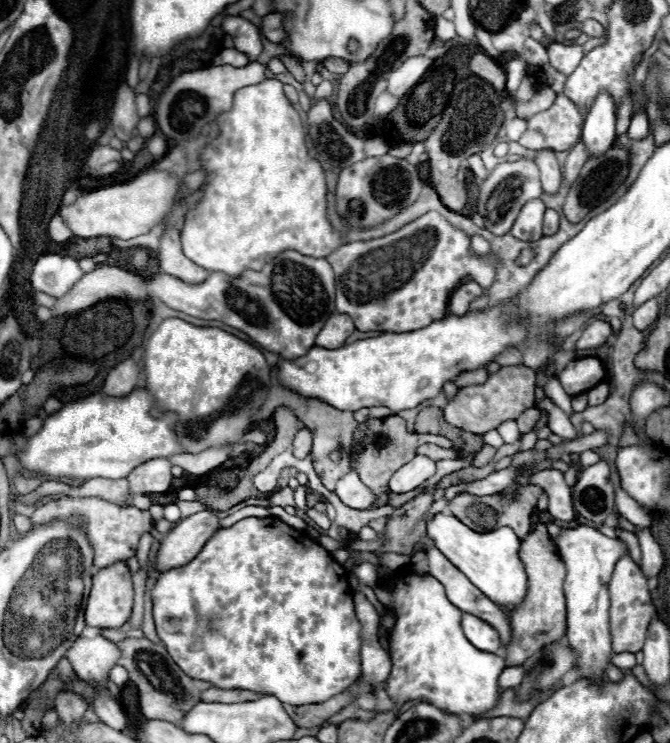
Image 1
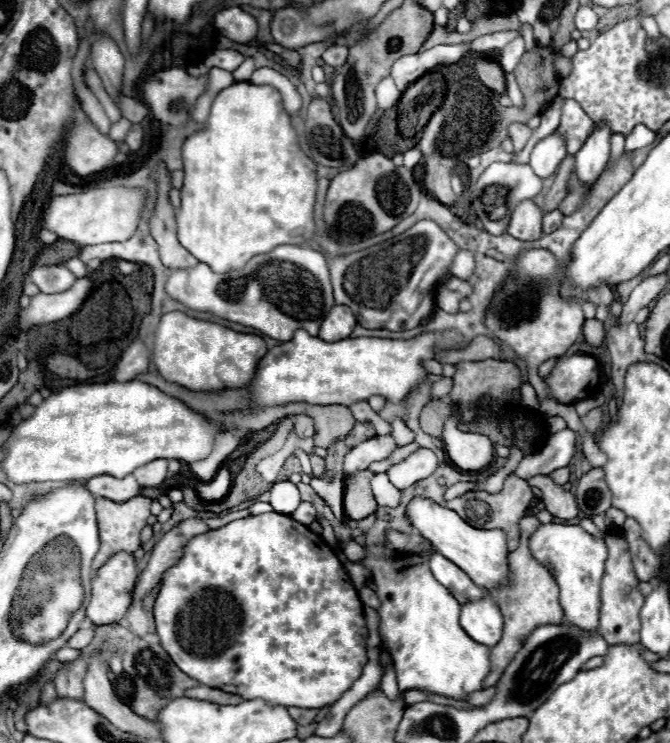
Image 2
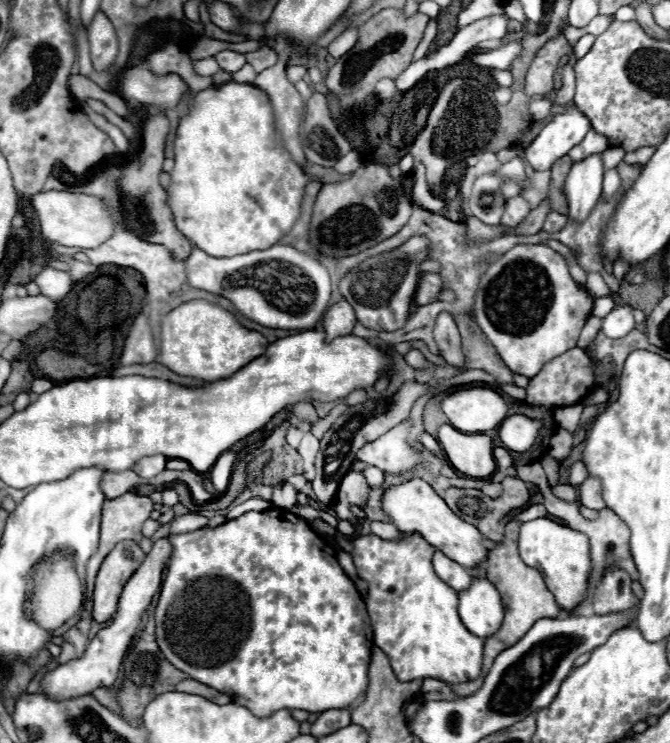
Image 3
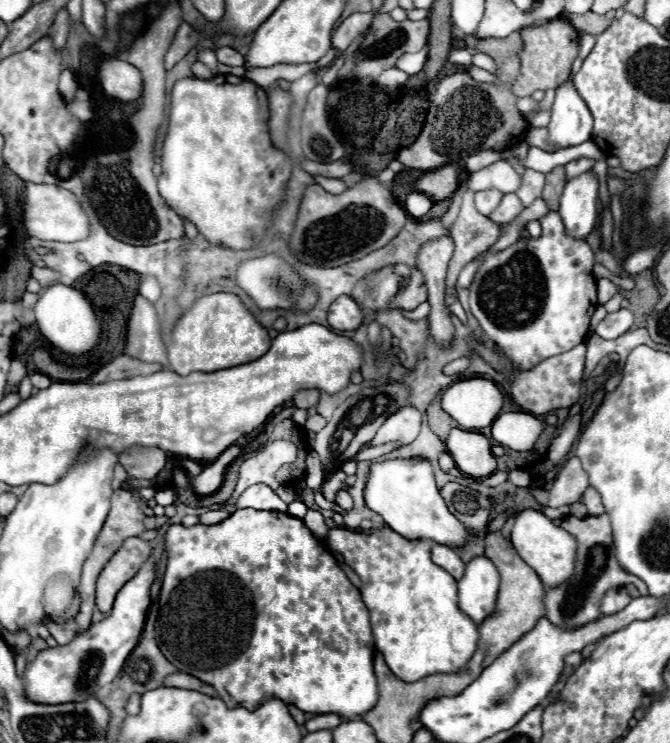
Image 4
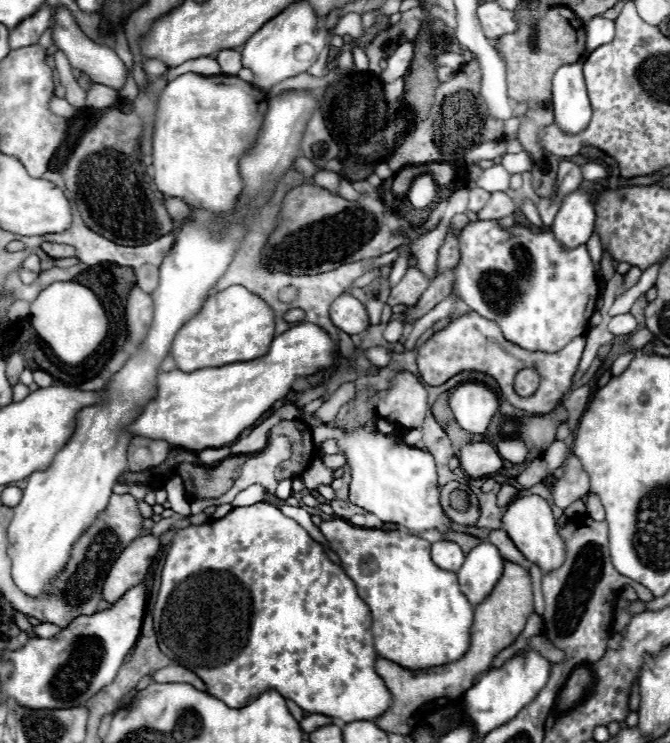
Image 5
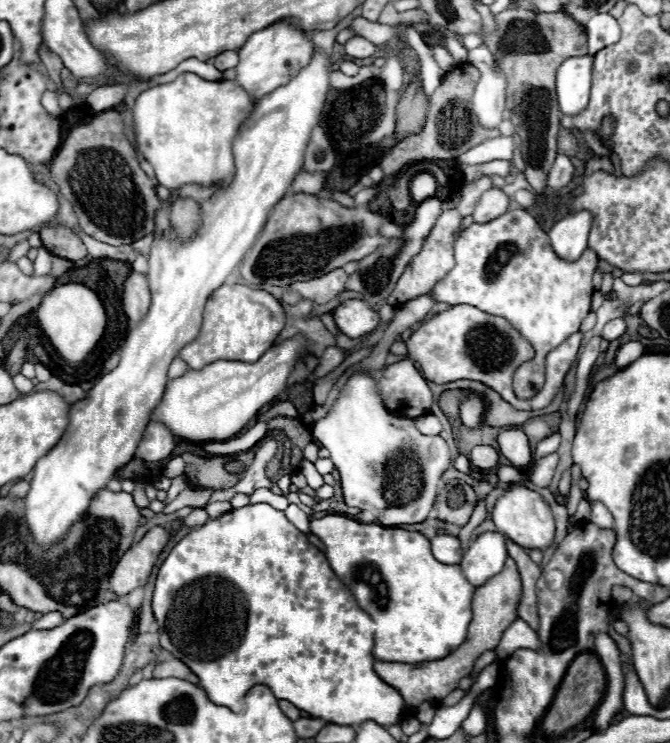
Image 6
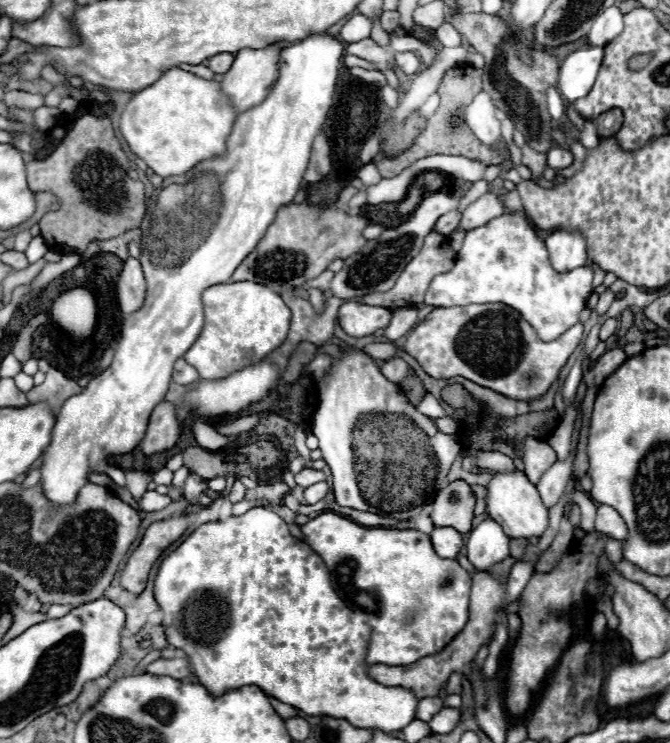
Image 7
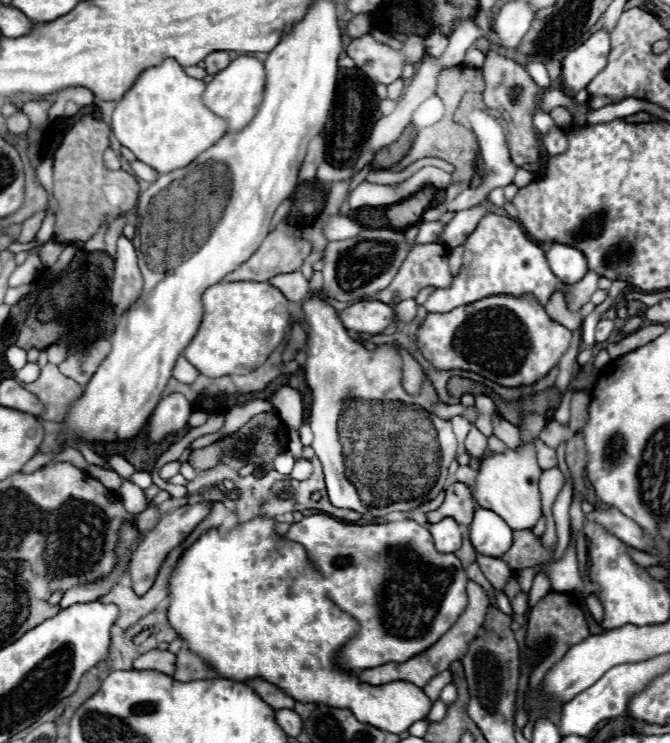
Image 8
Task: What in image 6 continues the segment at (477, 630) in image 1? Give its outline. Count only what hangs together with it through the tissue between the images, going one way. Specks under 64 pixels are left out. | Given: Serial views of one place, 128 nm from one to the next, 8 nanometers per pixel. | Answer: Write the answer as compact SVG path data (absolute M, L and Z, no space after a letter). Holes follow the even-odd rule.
M482 532L472 544L470 548L464 552L464 558L460 562L466 578L470 580L472 586L482 586L482 582L486 582L486 578L492 578L494 574L498 574L504 568L504 562L508 558L506 552L506 538L498 532Z

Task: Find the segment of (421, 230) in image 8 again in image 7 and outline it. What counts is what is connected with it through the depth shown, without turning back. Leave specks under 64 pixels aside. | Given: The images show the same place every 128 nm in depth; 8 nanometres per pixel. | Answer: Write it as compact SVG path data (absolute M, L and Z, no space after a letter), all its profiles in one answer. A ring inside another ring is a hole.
M452 210L452 212L444 214L442 218L436 220L436 224L432 226L432 232L438 232L438 234L442 234L442 236L448 236L450 232L456 230L456 226L458 226L458 222L460 222L460 216L462 216L460 210Z

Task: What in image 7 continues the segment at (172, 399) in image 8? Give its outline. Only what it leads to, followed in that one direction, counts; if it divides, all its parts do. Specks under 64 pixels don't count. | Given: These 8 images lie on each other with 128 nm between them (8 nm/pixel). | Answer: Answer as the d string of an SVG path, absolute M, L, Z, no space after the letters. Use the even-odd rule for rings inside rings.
M160 402L150 416L150 424L140 442L140 448L144 454L164 452L176 444L178 436L180 436L180 422L176 404Z

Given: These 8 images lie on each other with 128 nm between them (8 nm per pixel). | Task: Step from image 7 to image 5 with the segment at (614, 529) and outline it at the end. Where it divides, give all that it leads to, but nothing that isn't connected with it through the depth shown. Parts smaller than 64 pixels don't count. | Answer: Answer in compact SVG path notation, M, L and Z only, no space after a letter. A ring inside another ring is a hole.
M588 494L588 498L586 498L586 512L596 522L602 522L604 520L604 508L602 508L600 498L596 494Z

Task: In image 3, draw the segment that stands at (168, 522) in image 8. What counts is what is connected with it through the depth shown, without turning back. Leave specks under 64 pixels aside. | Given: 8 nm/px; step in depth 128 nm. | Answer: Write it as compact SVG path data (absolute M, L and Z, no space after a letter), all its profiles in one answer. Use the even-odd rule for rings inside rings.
M126 540L120 542L102 562L98 572L98 584L94 588L94 620L106 622L112 618L118 606L120 592L130 576L138 570L146 554L142 552L140 544Z

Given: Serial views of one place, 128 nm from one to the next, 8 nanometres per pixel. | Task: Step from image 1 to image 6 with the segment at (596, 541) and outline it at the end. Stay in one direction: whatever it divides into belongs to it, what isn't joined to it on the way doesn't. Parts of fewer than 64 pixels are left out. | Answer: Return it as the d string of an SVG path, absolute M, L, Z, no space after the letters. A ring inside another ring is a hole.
M510 484L504 494L496 500L492 510L492 520L496 524L496 530L516 542L522 548L548 548L554 540L554 516L550 506L544 502L544 498L522 486L522 484Z

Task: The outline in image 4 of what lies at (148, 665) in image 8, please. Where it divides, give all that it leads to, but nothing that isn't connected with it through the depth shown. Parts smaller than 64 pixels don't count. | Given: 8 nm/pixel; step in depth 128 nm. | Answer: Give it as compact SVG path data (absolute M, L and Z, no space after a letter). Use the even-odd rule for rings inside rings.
M174 672L174 674L166 676L166 678L164 678L164 686L196 690L196 692L202 692L202 694L208 694L208 696L214 696L214 698L216 698L216 690L214 690L212 686L208 686L206 682L190 676L190 674L184 674L184 672Z

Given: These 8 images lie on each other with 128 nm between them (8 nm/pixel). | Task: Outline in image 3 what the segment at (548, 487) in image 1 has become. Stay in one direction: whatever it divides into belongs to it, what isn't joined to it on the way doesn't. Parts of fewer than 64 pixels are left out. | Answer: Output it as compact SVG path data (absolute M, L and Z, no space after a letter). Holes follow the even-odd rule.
M540 464L516 466L516 470L518 470L518 478L520 478L520 480L532 482L532 484L536 484L536 486L542 490L542 494L544 494L544 506L546 506L548 514L562 518L568 528L586 534L588 540L590 540L592 570L590 570L590 576L588 576L588 594L586 594L586 600L584 600L580 606L576 606L574 610L568 610L566 616L578 616L578 610L580 610L586 602L592 600L596 586L598 586L598 582L602 580L602 576L604 576L604 572L606 572L608 568L620 568L620 570L628 572L628 576L630 576L632 580L638 578L638 570L636 570L636 566L634 566L634 560L630 558L630 548L628 548L628 536L630 536L628 526L626 526L612 510L604 508L604 510L600 510L600 514L598 514L596 520L586 520L586 518L578 512L578 504L568 504L568 502L564 502L564 500L560 500L560 498L556 498L556 496L552 494L552 490L550 490L550 486L548 486L548 480L546 480L546 474L544 474L544 470L542 470Z

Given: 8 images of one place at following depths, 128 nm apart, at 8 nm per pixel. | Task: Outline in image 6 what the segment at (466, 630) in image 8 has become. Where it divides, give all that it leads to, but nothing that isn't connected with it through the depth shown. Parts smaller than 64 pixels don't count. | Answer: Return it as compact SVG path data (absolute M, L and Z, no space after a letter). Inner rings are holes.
M512 558L506 560L506 566L500 574L492 576L486 584L478 586L474 590L474 596L472 596L472 612L474 612L474 618L468 626L468 634L466 634L466 640L454 650L450 652L446 658L442 660L430 660L430 662L418 662L418 664L400 664L400 662L374 662L374 670L376 674L386 682L390 684L392 688L396 688L404 702L406 702L406 708L408 712L412 714L422 702L434 702L436 700L440 702L442 698L446 698L454 688L456 688L456 682L464 676L470 674L476 658L486 652L486 650L494 650L504 634L504 630L518 618L516 614L516 608L518 608L518 602L520 602L520 594L522 594L522 584L520 584L520 574L518 574L518 568L514 564Z

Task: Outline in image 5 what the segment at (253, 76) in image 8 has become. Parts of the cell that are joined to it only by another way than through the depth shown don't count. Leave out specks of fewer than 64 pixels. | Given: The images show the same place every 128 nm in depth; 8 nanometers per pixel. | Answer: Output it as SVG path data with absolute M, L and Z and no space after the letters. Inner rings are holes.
M296 2L276 18L266 22L256 34L252 34L242 50L242 64L254 74L252 84L258 90L268 92L274 84L306 72L310 68L310 62L316 62L320 50L326 44L328 30L324 28L324 22L326 18L320 18L318 22L318 16L308 2ZM320 28L324 28L324 34L320 32Z

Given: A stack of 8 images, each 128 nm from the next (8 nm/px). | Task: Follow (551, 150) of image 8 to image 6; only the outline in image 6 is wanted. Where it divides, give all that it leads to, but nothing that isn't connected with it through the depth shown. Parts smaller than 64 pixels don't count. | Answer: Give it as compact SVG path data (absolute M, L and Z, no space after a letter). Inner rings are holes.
M558 154L556 162L550 170L550 176L548 176L548 186L554 188L554 190L568 186L570 180L572 180L572 172L574 172L574 166L572 166L570 158L564 156L564 154Z

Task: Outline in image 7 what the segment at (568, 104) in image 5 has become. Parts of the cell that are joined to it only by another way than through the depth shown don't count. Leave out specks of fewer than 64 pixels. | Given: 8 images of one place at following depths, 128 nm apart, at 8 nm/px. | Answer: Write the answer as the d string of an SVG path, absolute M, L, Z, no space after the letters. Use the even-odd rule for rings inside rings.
M588 44L586 48L570 52L560 66L560 80L558 80L560 94L568 102L584 98L596 82L602 60L604 60L604 46Z

